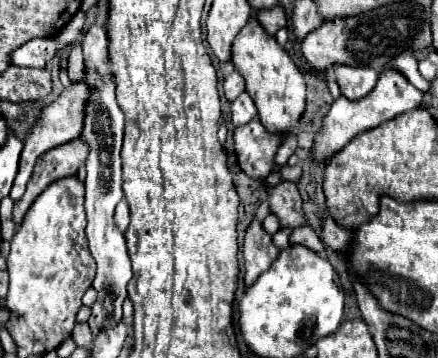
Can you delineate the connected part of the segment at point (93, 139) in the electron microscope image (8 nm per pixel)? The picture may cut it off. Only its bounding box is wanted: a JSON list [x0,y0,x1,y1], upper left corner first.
[80,28,132,342]

